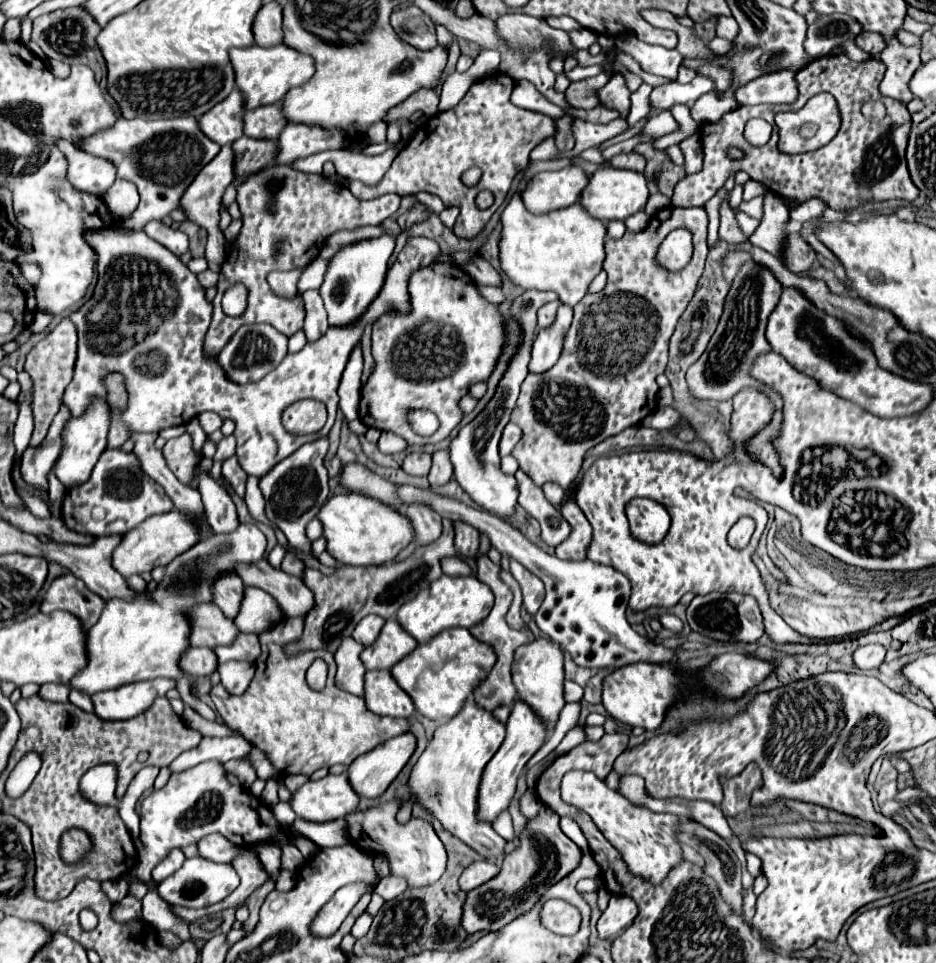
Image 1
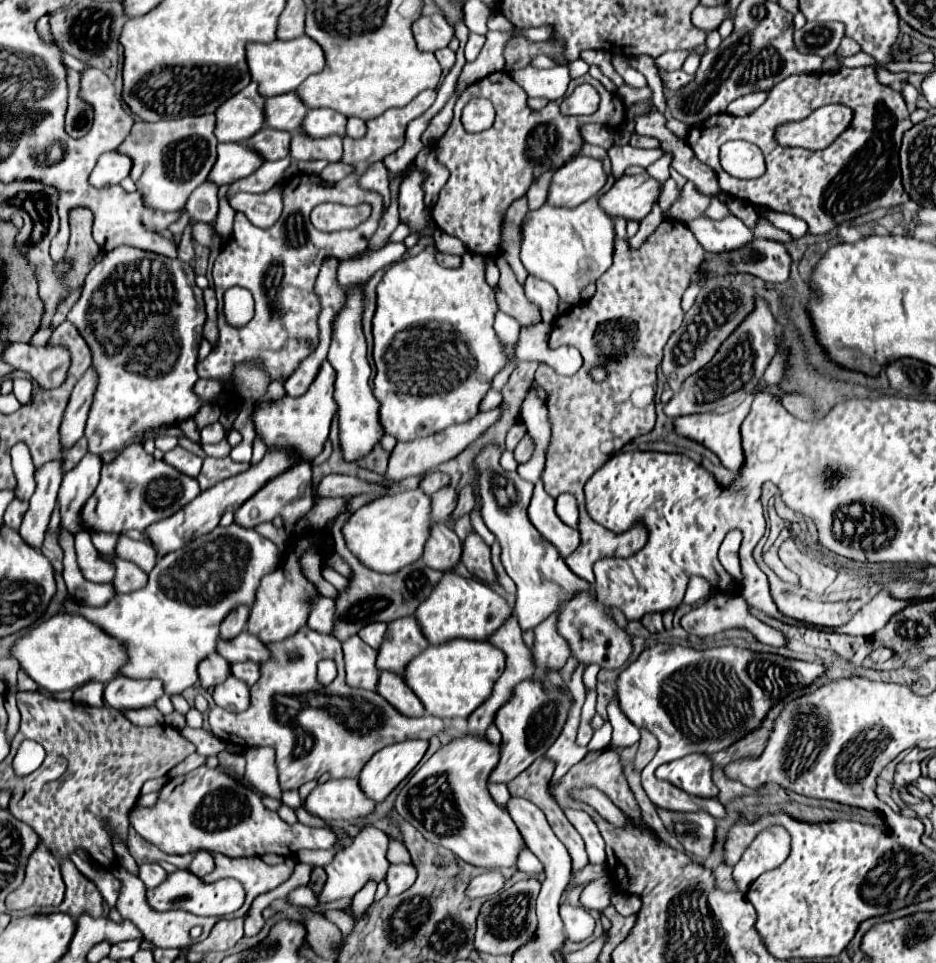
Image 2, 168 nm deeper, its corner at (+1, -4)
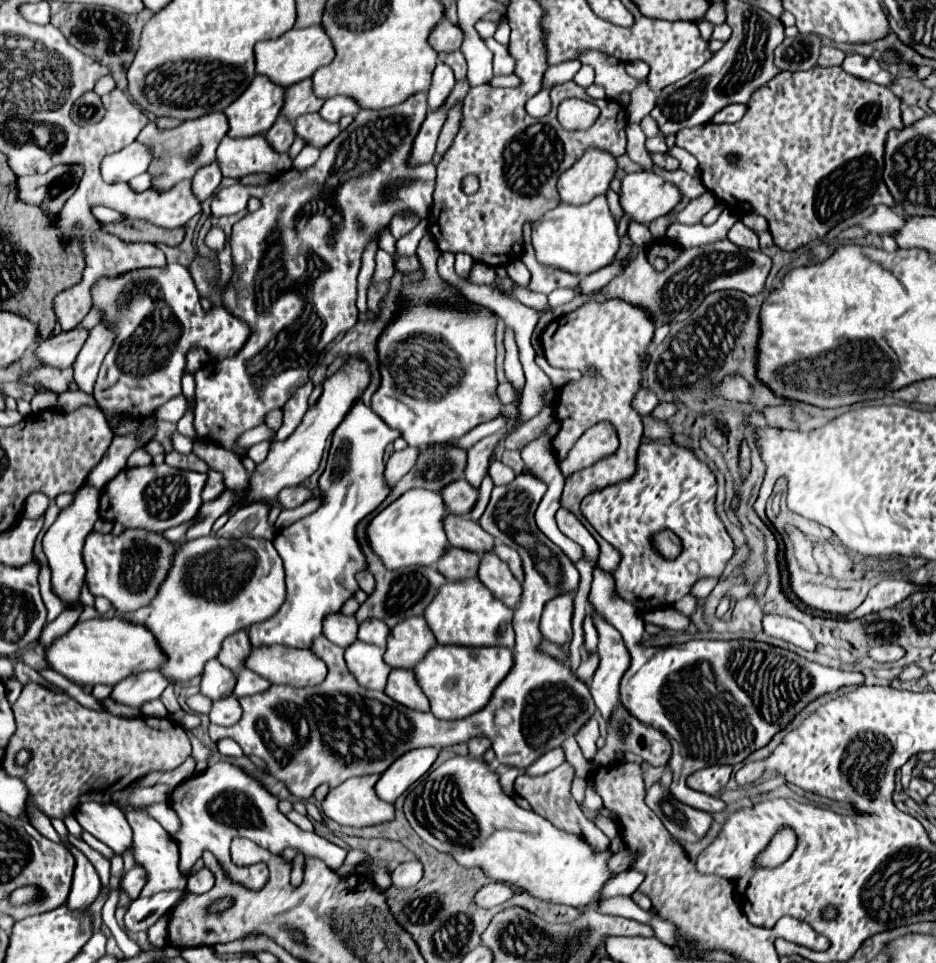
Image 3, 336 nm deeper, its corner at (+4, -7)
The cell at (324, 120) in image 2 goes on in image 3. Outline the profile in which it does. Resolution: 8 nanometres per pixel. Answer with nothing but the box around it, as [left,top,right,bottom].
[319,95,359,121]

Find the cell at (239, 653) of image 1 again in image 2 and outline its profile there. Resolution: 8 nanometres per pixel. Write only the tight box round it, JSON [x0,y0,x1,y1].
[230,660,258,686]

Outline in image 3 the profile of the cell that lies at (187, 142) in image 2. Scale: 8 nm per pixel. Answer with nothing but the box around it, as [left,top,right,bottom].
[139,113,229,191]

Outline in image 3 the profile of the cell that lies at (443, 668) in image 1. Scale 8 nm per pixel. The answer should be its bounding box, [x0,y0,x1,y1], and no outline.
[415,645,515,719]

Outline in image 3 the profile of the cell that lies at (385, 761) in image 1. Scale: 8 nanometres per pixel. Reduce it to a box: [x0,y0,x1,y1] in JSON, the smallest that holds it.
[377,747,437,803]

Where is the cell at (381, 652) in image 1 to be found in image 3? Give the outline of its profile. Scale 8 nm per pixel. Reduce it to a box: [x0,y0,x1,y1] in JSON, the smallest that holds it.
[385,615,437,669]

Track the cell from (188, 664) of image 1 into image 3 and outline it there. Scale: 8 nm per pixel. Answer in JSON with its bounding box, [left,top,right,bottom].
[201,659,237,701]

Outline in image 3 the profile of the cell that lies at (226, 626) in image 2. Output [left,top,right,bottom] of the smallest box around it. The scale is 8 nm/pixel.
[217,631,253,673]

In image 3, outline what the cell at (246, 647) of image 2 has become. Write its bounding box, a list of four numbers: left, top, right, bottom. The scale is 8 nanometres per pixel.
[245,645,327,687]

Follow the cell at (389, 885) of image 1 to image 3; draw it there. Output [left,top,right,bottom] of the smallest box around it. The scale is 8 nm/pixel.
[391,861,423,887]

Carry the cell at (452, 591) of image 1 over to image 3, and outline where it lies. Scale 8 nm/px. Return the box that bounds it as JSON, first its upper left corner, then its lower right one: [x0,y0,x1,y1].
[425,579,515,647]

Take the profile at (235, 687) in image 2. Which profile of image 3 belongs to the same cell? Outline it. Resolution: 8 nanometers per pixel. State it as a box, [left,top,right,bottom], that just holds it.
[209,695,241,727]

